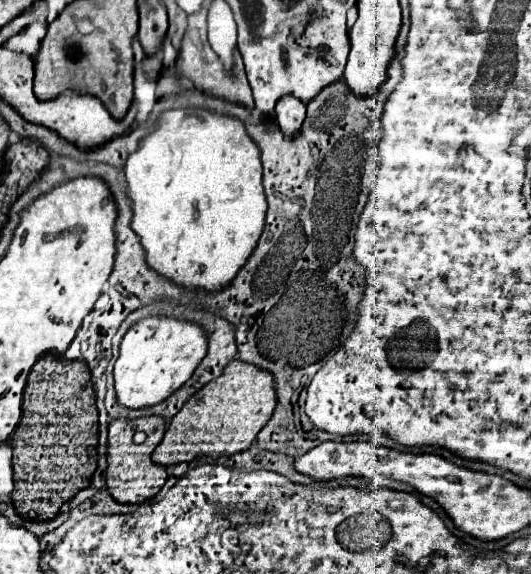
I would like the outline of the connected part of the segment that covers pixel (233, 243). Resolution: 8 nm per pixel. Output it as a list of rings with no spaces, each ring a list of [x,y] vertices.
[[[164,112],[158,128],[140,142],[140,148],[134,154],[128,156],[124,174],[128,180],[128,198],[132,202],[130,228],[142,242],[148,266],[156,274],[188,290],[218,292],[226,288],[256,248],[266,216],[260,150],[246,134],[244,124],[236,118],[210,112]]]

